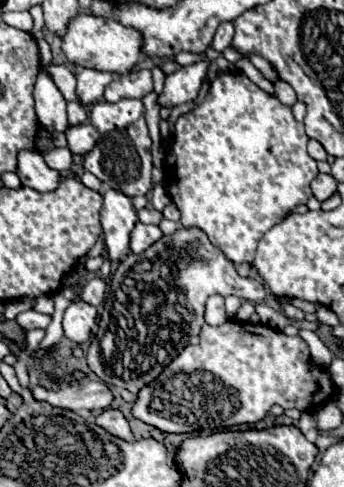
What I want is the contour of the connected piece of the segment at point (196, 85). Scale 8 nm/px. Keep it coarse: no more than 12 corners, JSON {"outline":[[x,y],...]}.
{"outline":[[206,59],[168,75],[158,103],[174,107],[194,101]]}

